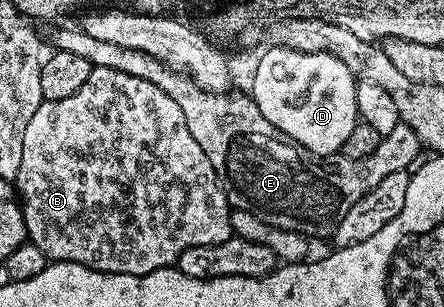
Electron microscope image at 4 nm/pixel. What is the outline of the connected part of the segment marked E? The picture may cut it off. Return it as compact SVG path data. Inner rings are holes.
M75 25L74 27L58 27L52 34L52 42L51 45L57 50L75 52L76 55L90 60L92 67L114 68L114 72L126 72L126 76L138 76L162 88L162 92L166 92L166 96L170 96L170 100L174 100L178 103L178 108L182 108L182 116L186 116L186 125L194 135L194 140L202 144L202 152L206 152L210 164L214 164L216 178L224 187L224 195L228 197L229 207L232 210L250 212L258 216L258 220L266 220L266 224L274 224L274 228L298 232L309 240L324 238L327 234L329 237L342 220L342 216L346 216L346 212L350 212L350 208L354 208L354 204L358 204L358 200L362 200L366 192L378 187L378 182L392 172L408 170L421 157L419 154L422 153L422 147L418 136L414 136L414 128L410 128L402 121L396 125L394 132L383 135L378 148L374 148L374 152L370 152L370 156L362 160L311 154L309 150L303 150L297 142L290 141L281 130L274 128L274 124L270 124L270 120L266 120L266 116L262 116L262 112L258 112L258 104L252 99L251 93L215 94L204 91L189 76L171 70L166 64L160 63L146 52L118 47L107 41L94 40Z

